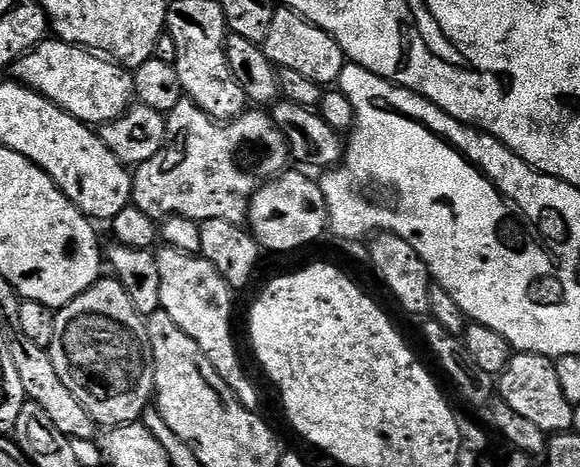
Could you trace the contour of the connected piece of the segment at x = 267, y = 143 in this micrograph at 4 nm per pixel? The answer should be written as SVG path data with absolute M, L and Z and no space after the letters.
M186 97L182 101L178 101L178 105L174 105L172 111L167 112L166 118L168 120L166 125L166 141L162 145L162 149L158 149L158 153L154 153L154 157L150 157L150 161L146 161L135 168L132 176L132 203L138 209L142 209L142 213L146 213L151 219L163 221L170 215L181 215L182 217L190 217L199 224L204 223L207 219L221 219L222 221L243 224L248 218L248 203L252 200L252 194L263 183L269 183L276 176L283 175L289 166L290 152L288 149L288 139L280 132L278 125L272 120L272 116L267 110L248 109L236 119L217 121L211 119L202 109L198 109L198 105L194 105L194 101Z

